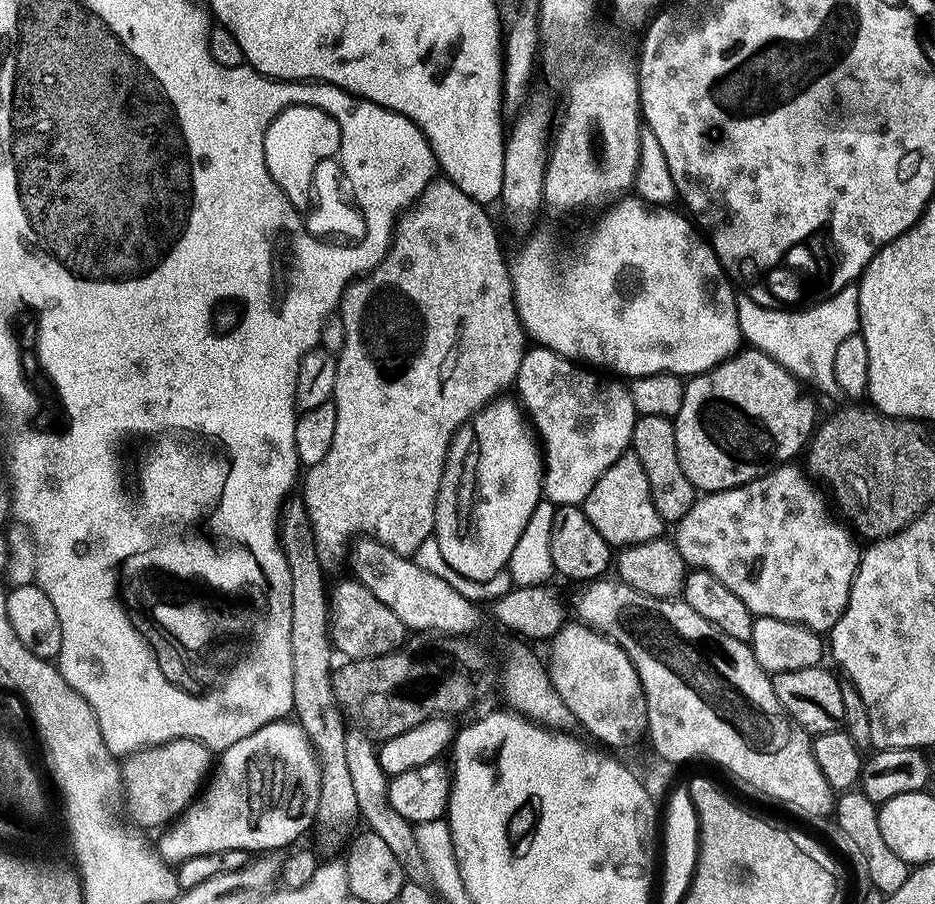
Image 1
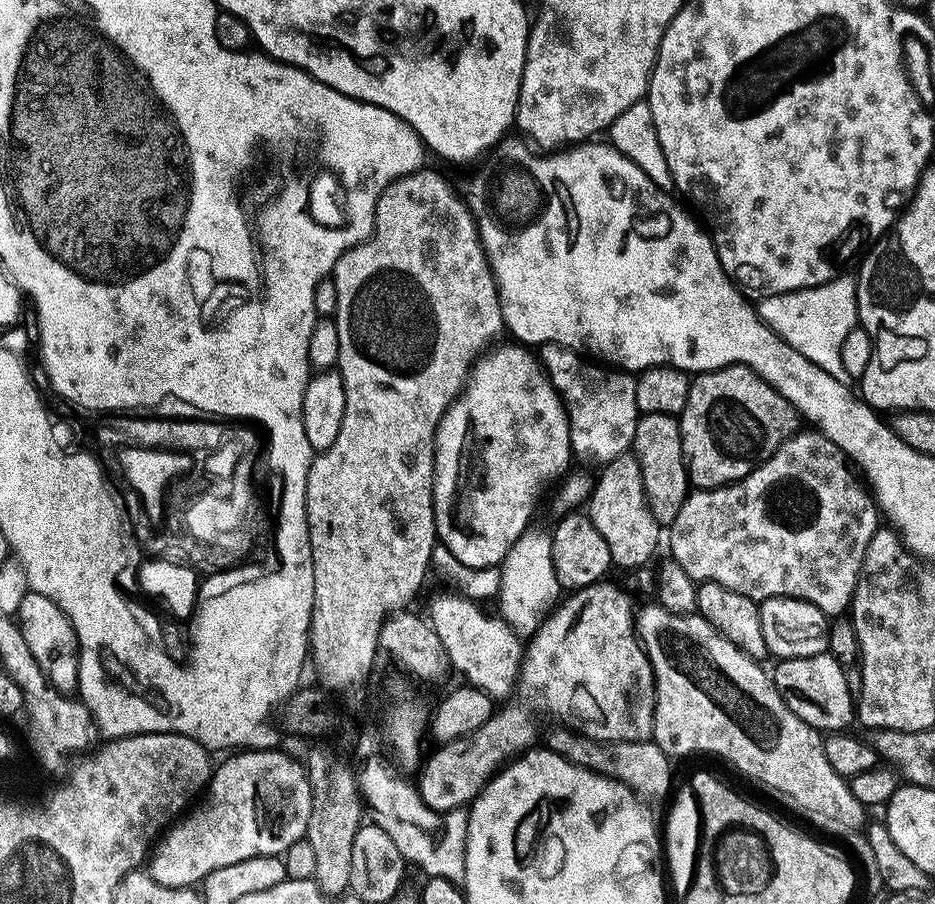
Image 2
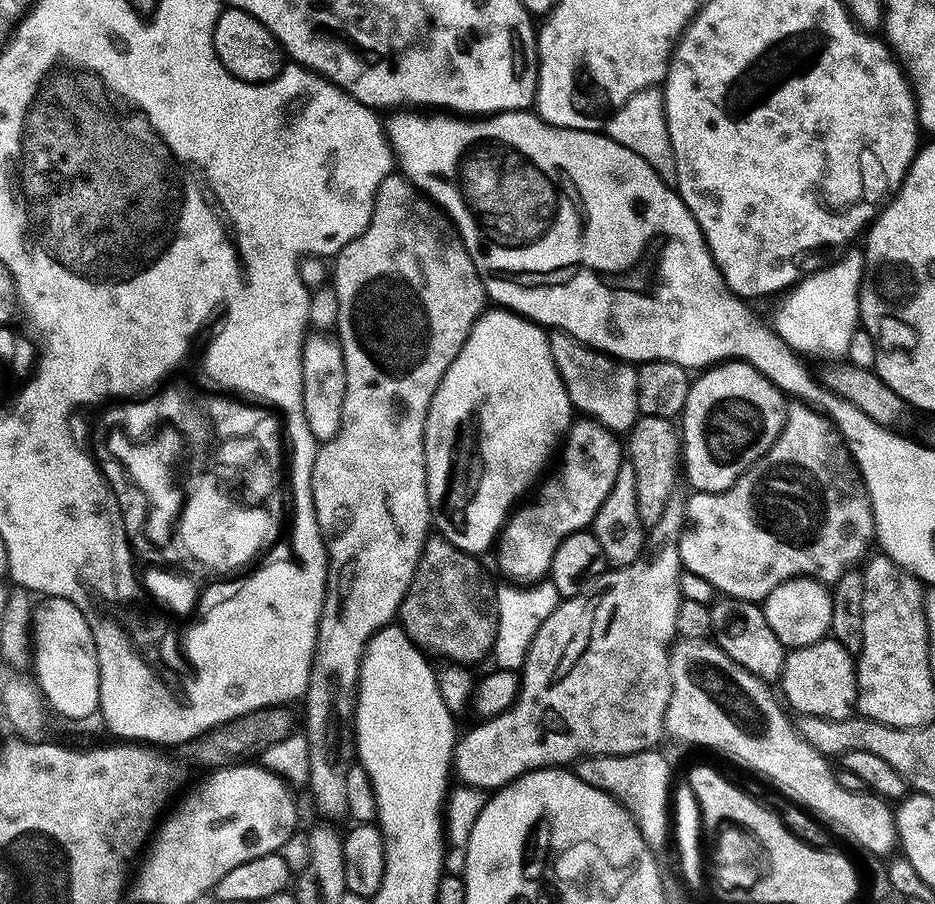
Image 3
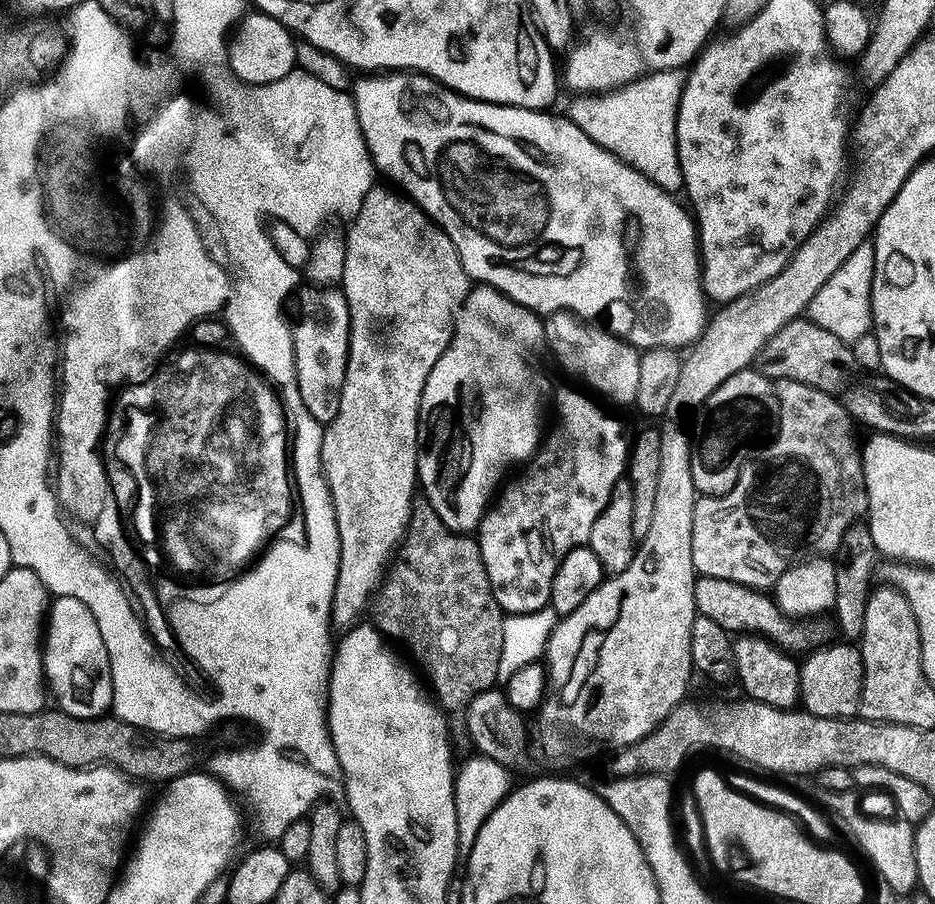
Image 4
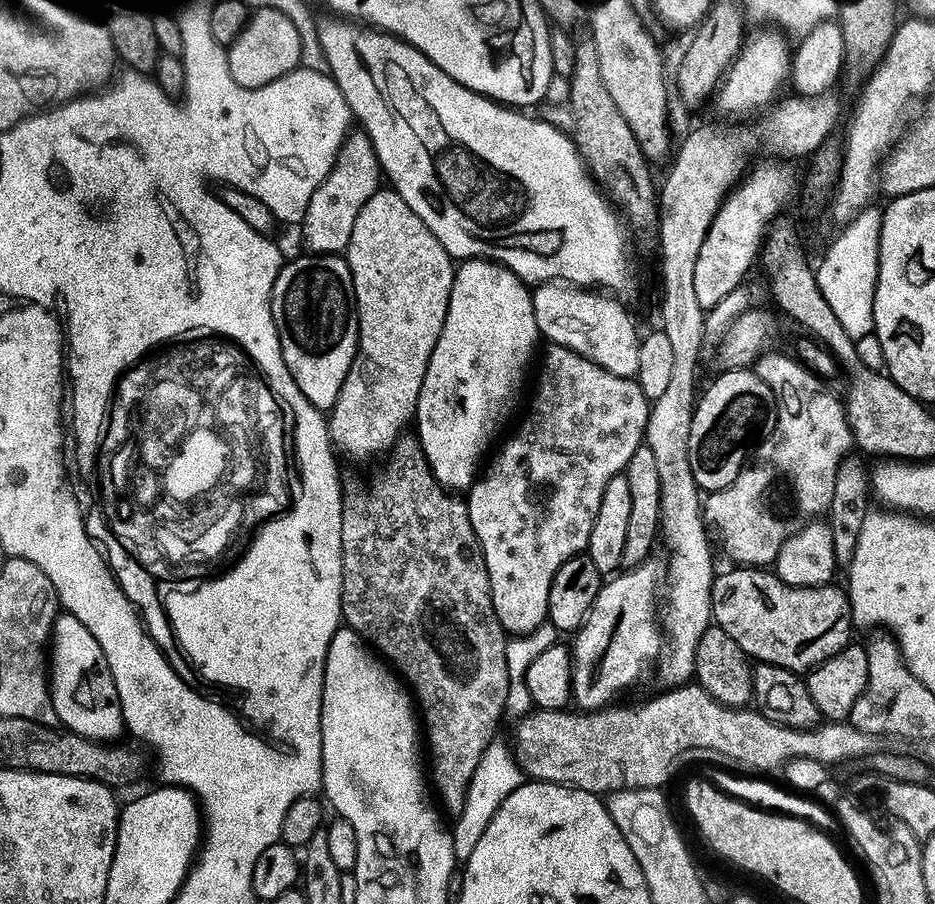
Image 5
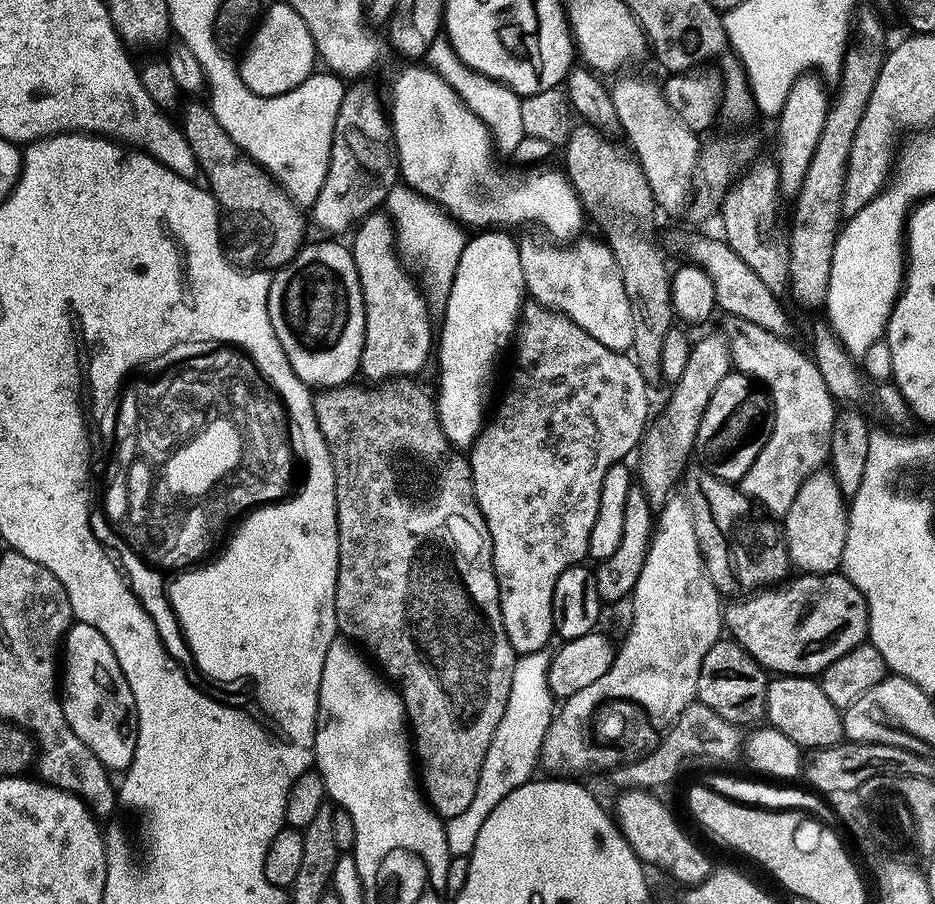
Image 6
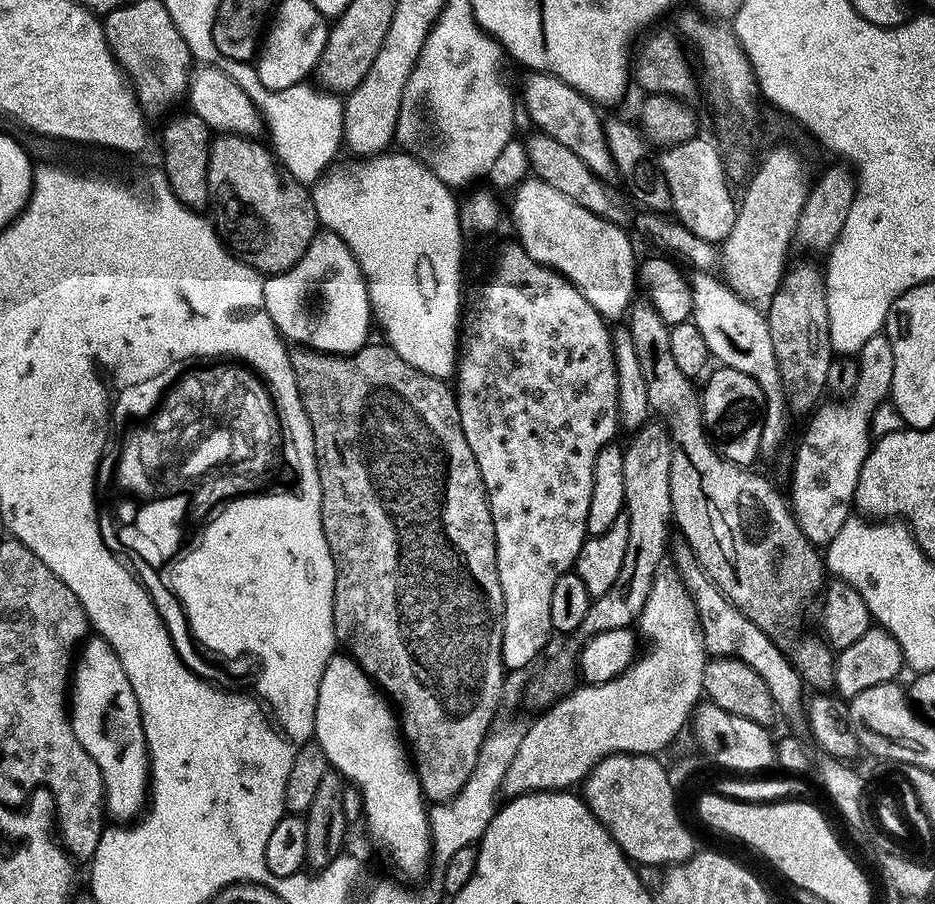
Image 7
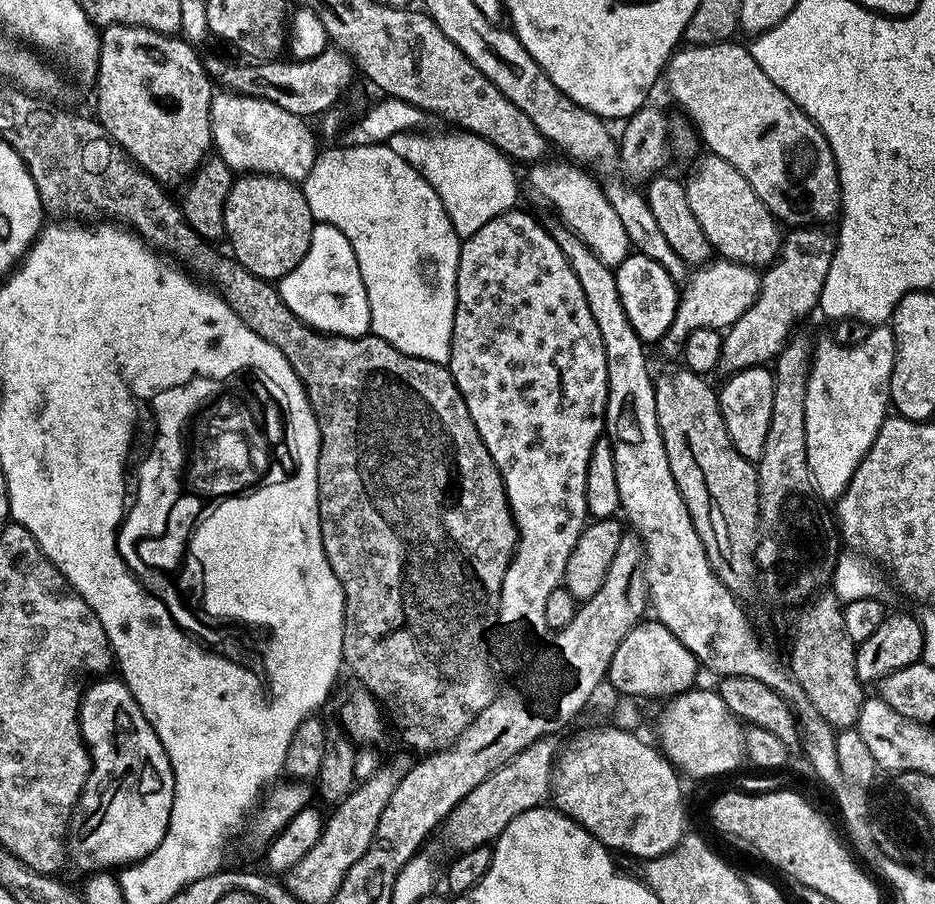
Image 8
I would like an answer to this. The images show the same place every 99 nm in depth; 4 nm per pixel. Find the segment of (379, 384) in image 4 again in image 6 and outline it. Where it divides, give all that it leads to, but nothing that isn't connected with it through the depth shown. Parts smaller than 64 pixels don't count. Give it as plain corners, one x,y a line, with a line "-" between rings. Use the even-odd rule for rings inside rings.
383,211
365,216
355,232
356,237
350,240
350,251
364,299
364,349
360,355
359,375
365,376
368,382
415,377
415,372
428,358
428,350
434,346
434,324
432,328
428,317
430,305
396,251
394,229

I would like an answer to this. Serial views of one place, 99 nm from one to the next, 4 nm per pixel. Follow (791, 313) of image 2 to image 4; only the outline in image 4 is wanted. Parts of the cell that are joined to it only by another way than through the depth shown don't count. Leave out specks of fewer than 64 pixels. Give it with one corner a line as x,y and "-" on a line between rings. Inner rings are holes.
865,242
834,270
834,274
814,294
807,306
806,312
818,326
830,330
845,342
862,338
862,334
870,331
872,326
872,271
874,270
874,250
871,243

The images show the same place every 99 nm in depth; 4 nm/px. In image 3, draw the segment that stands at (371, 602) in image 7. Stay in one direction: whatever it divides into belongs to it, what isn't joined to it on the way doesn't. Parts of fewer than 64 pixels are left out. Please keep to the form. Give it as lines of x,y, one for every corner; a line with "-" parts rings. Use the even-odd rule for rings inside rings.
439,534
429,535
424,543
420,561
416,567
414,578
410,582
407,594
402,598
398,623
404,633
413,640
417,648
433,657
441,656
441,661
463,666
473,666
479,660
488,660
498,630
498,614
494,584
488,581
484,568
471,552
458,550
449,540

